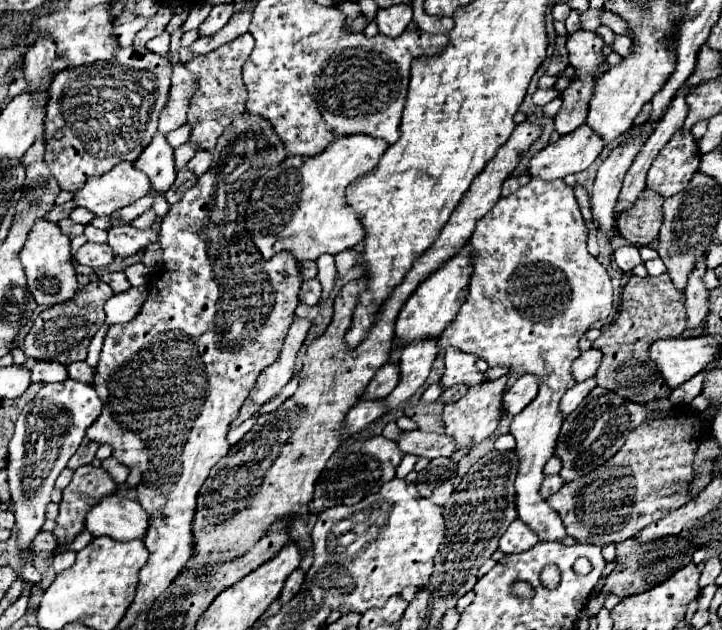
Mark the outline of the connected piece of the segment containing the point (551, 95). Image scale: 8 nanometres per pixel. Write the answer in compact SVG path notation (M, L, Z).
M538 88L532 100L534 100L534 104L536 104L536 106L540 106L540 108L542 108L542 106L546 106L548 102L552 102L552 100L554 100L554 98L558 98L558 96L560 96L560 92L558 92L556 88L550 88L550 90L540 90L540 88Z

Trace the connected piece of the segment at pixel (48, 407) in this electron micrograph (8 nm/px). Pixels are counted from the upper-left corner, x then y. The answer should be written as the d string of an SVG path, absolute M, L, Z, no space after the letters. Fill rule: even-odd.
M68 378L60 384L46 384L40 388L36 398L26 404L22 414L18 416L14 436L10 440L10 454L8 454L8 484L12 502L16 506L16 526L18 526L18 544L22 548L24 566L20 568L22 578L38 584L42 574L36 572L32 566L28 546L32 538L40 532L46 520L46 504L50 502L50 492L54 488L56 478L66 468L68 460L74 456L78 446L82 444L86 430L102 412L102 400L98 398L94 386L76 382ZM24 478L30 478L30 484L22 484Z

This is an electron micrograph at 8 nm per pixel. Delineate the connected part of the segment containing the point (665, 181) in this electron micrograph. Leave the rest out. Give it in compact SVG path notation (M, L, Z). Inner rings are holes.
M676 132L676 136L672 136L672 140L660 150L656 160L652 162L646 188L658 192L664 198L682 192L698 170L700 156L702 154L692 132Z

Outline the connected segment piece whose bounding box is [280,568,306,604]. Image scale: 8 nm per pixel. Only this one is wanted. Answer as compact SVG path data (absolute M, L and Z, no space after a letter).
M296 568L290 576L288 576L288 580L286 580L286 584L284 584L284 588L282 588L282 594L280 594L280 604L286 604L298 590L300 590L300 586L302 586L302 582L304 582L304 572L300 570L300 568Z

